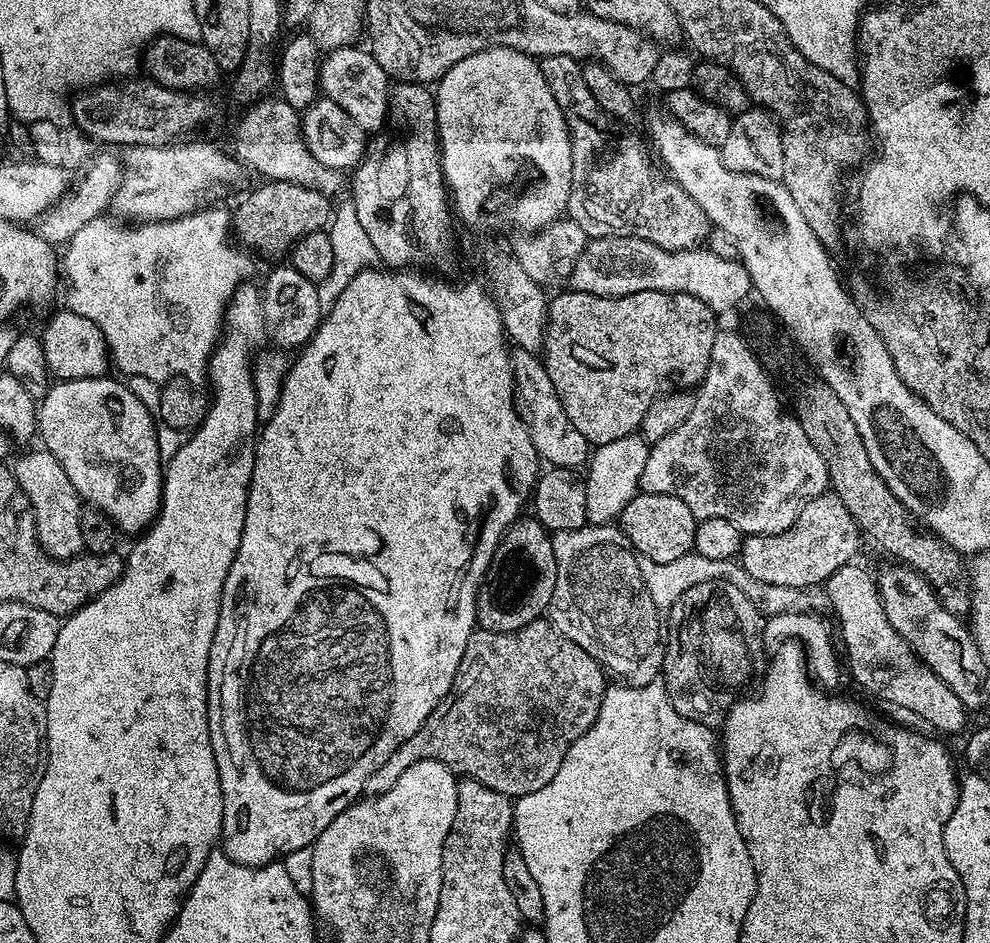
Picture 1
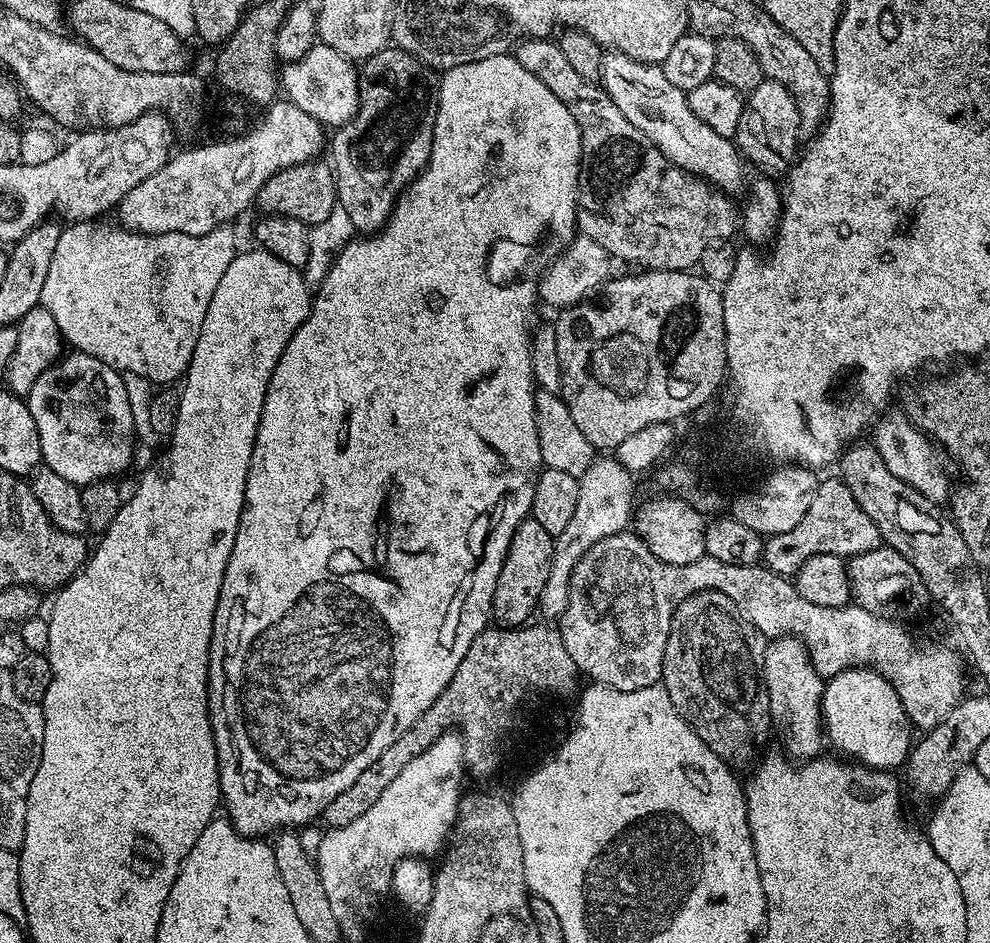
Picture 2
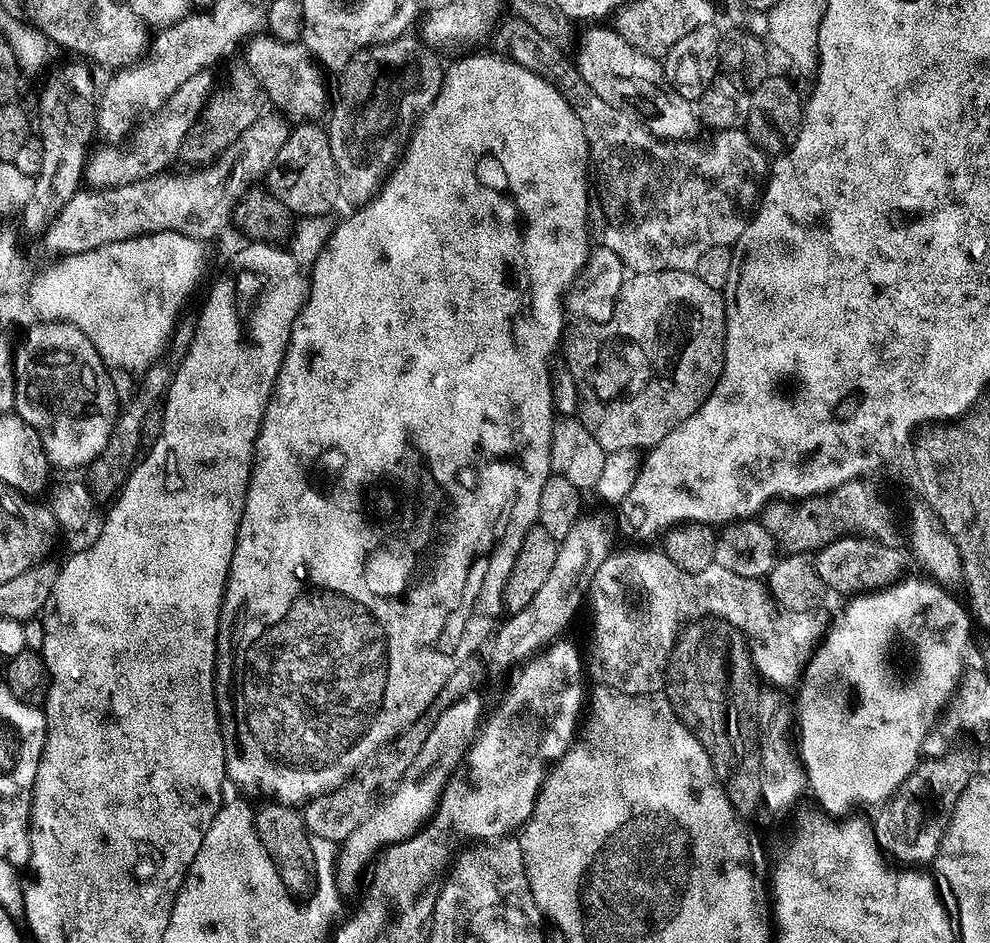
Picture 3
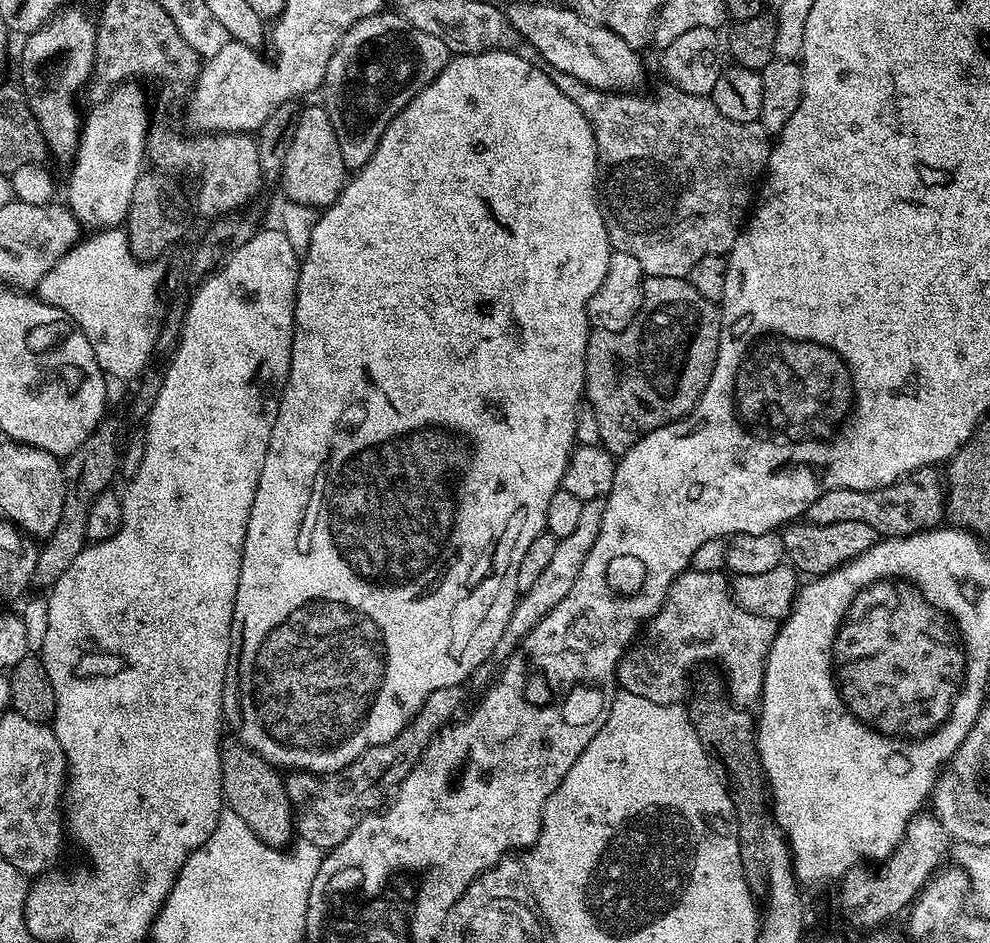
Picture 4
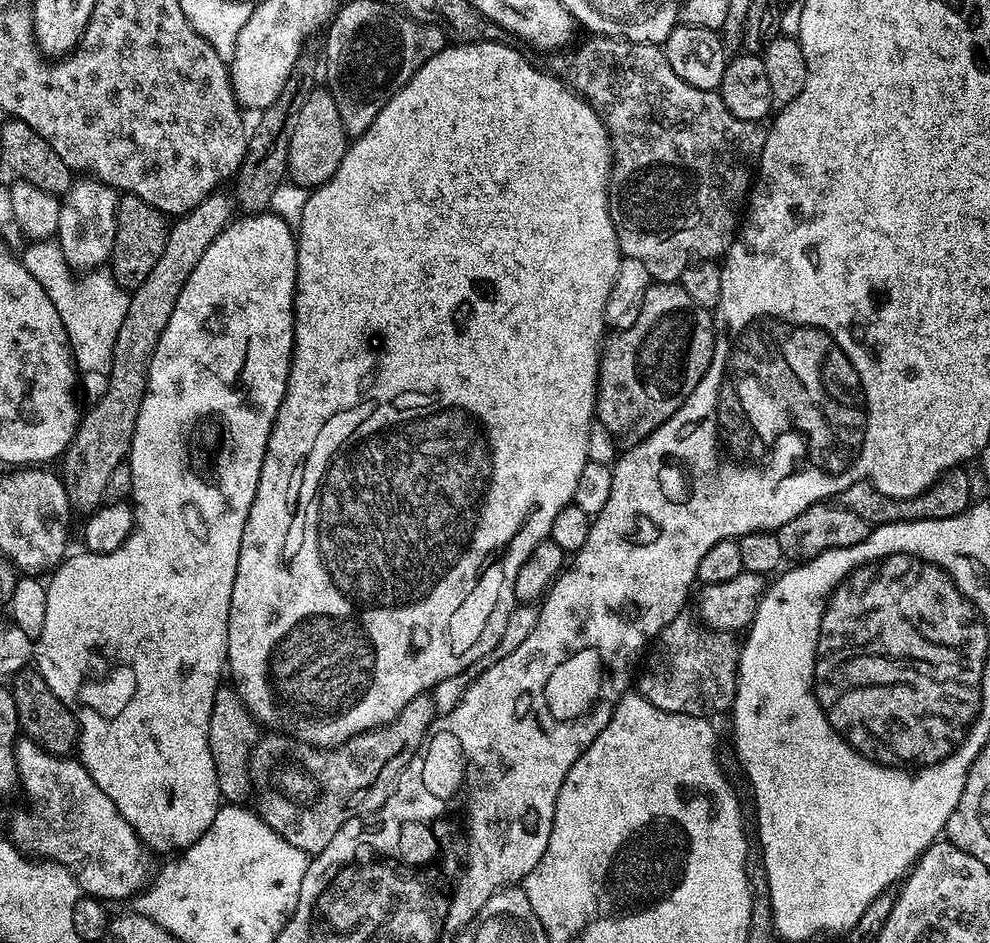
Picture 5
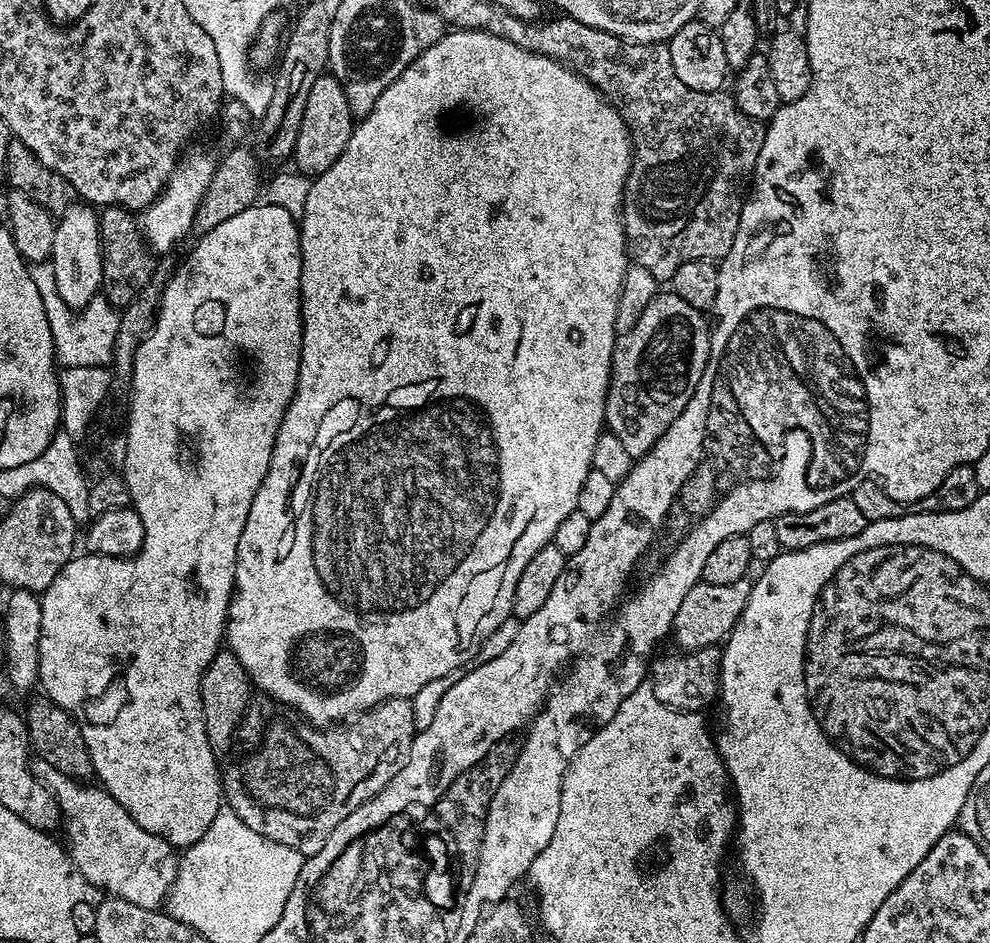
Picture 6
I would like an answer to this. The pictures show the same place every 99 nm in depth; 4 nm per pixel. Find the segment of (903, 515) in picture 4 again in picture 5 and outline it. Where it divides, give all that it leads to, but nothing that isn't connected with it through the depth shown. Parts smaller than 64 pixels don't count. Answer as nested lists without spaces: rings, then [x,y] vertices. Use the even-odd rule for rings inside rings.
[[[963,467],[949,468],[925,492],[910,498],[894,498],[890,494],[882,494],[882,490],[878,490],[871,482],[859,480],[854,482],[854,486],[846,486],[846,490],[840,492],[838,504],[839,507],[858,514],[858,518],[862,518],[870,526],[900,524],[904,520],[954,518],[958,514],[967,512],[974,500],[972,497],[972,480],[964,471]]]

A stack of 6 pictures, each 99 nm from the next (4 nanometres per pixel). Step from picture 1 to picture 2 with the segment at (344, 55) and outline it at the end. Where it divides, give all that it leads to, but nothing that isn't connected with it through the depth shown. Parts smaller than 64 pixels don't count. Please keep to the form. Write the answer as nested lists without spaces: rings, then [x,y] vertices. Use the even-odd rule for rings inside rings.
[[[321,42],[315,44],[302,59],[285,63],[279,77],[287,100],[294,102],[298,110],[306,110],[306,114],[325,126],[339,126],[352,120],[360,105],[360,74],[357,65],[338,50]]]

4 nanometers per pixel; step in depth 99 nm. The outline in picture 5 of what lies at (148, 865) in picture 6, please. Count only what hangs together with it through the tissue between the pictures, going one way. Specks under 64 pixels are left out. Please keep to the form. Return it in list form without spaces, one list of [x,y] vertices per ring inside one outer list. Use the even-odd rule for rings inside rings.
[[[20,738],[16,741],[16,775],[28,799],[28,812],[14,813],[6,831],[21,852],[61,864],[70,870],[85,897],[101,902],[135,897],[145,887],[149,876],[144,845],[79,759],[56,756]]]

